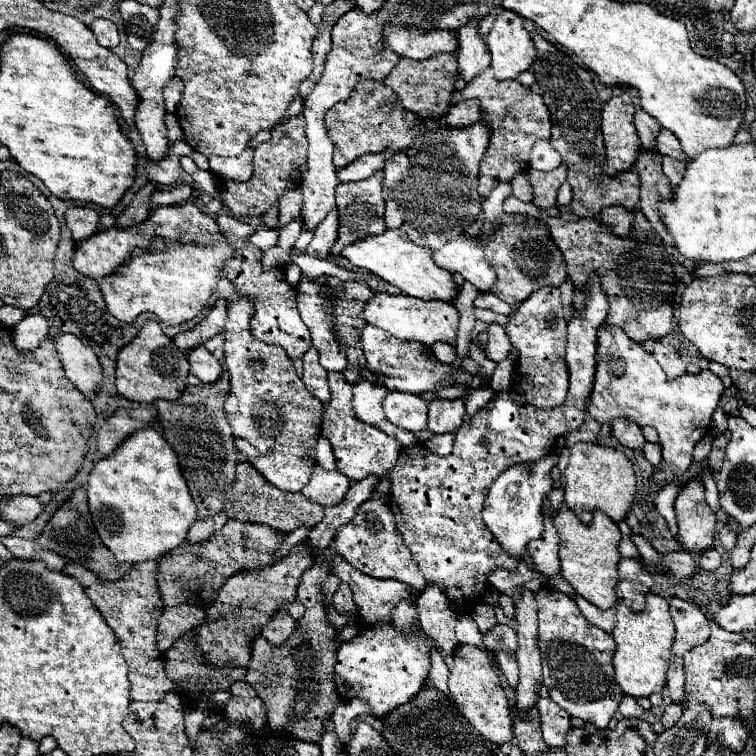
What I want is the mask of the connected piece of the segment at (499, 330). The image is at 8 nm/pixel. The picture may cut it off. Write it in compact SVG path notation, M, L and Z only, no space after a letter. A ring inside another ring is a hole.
M494 323L494 325L488 325L488 343L486 343L486 357L492 359L492 361L502 361L510 355L510 339L504 331L502 325Z

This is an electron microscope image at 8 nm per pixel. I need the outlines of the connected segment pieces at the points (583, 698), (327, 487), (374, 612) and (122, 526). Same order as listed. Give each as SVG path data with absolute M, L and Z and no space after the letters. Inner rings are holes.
M544 587L534 593L534 599L538 603L538 641L542 647L544 681L556 681L548 691L550 699L572 717L590 721L598 729L608 727L624 695L614 679L612 655L616 651L616 643L612 635L592 625L580 613L578 605L564 593ZM580 681L590 683L582 685Z
M314 467L314 473L302 493L320 505L338 505L350 487L350 479L336 471Z
M334 555L334 569L330 573L350 585L358 613L366 623L386 623L392 619L392 609L400 601L416 601L420 595L420 591L408 587L406 583L366 577L358 569L350 567L350 563L346 563L340 555Z
M142 429L134 433L112 455L100 459L88 477L86 493L88 493L88 507L90 507L92 523L102 543L122 563L124 561L142 563L142 561L162 559L174 547L186 541L188 529L196 521L196 505L182 477L178 457L174 455L172 447L166 443L166 439L162 439L162 435L156 429Z

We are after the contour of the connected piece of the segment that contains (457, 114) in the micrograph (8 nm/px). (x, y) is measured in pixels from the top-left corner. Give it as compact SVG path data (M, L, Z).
M462 101L462 103L450 107L450 113L446 113L444 119L440 119L440 123L448 125L448 127L468 127L468 125L476 123L476 119L482 119L480 103Z

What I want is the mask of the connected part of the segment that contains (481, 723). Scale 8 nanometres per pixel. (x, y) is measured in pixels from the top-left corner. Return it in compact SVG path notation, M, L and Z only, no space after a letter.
M458 645L454 651L454 669L450 671L450 695L456 699L462 715L474 725L482 737L486 737L492 743L506 743L512 739L512 721L508 711L508 701L504 697L504 689L500 685L500 679L492 667L492 661L486 651L474 647L474 645Z

